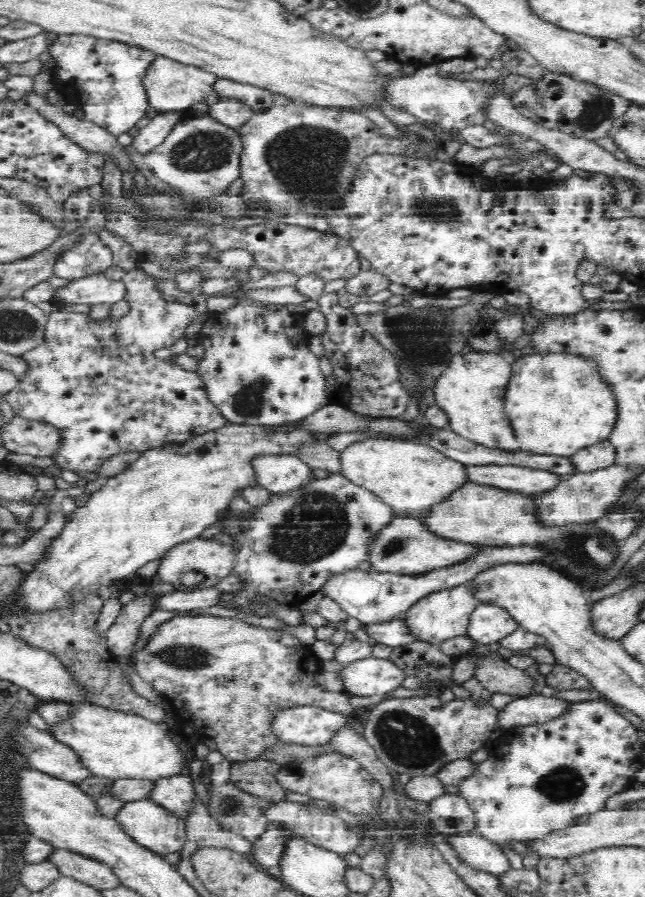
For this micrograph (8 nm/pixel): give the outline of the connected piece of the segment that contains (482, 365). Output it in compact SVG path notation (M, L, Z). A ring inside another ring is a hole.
M470 351L448 363L431 389L431 400L433 404L446 411L450 419L449 428L464 436L465 439L474 440L488 448L516 450L520 438L510 424L510 418L504 408L504 400L502 400L506 396L506 388L510 384L510 364L511 359L491 351Z

